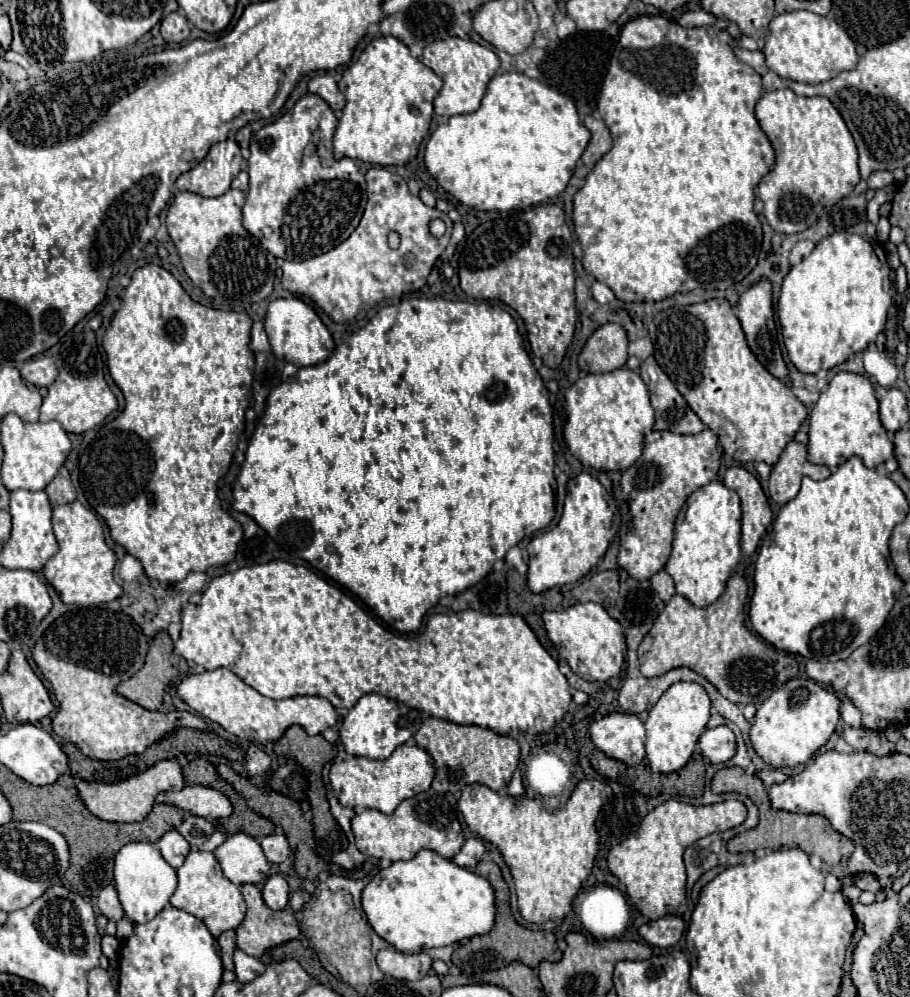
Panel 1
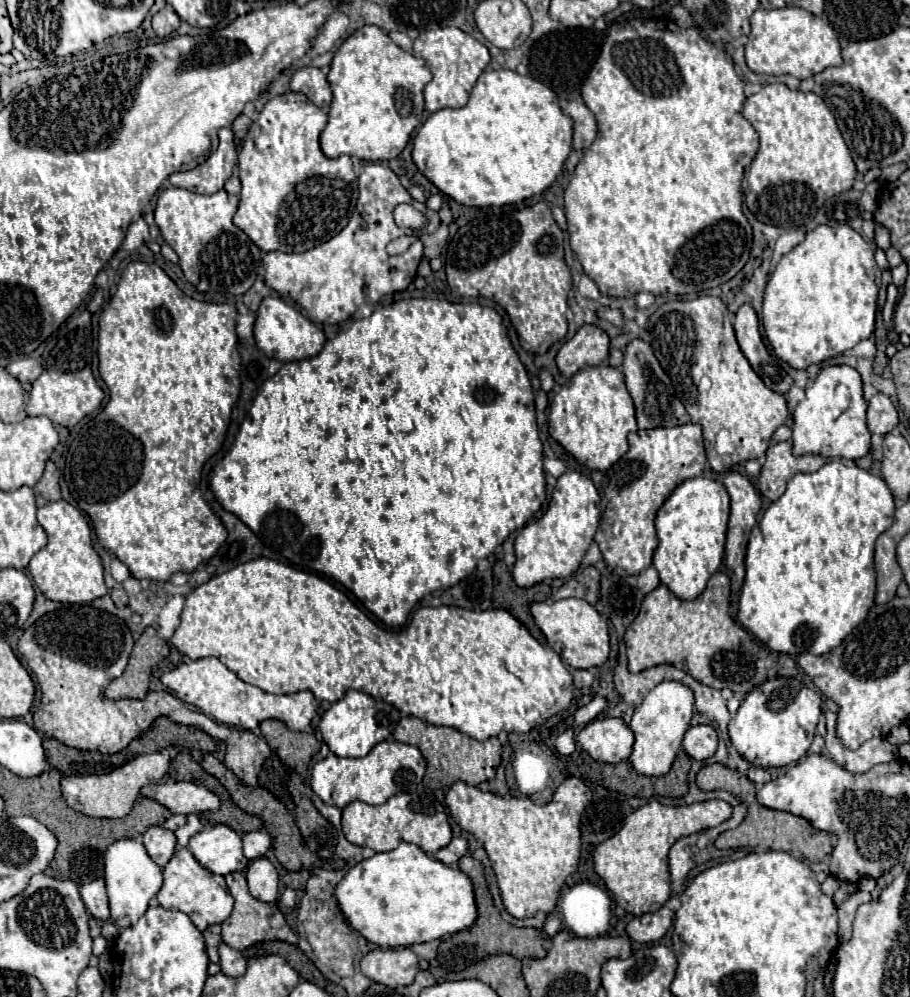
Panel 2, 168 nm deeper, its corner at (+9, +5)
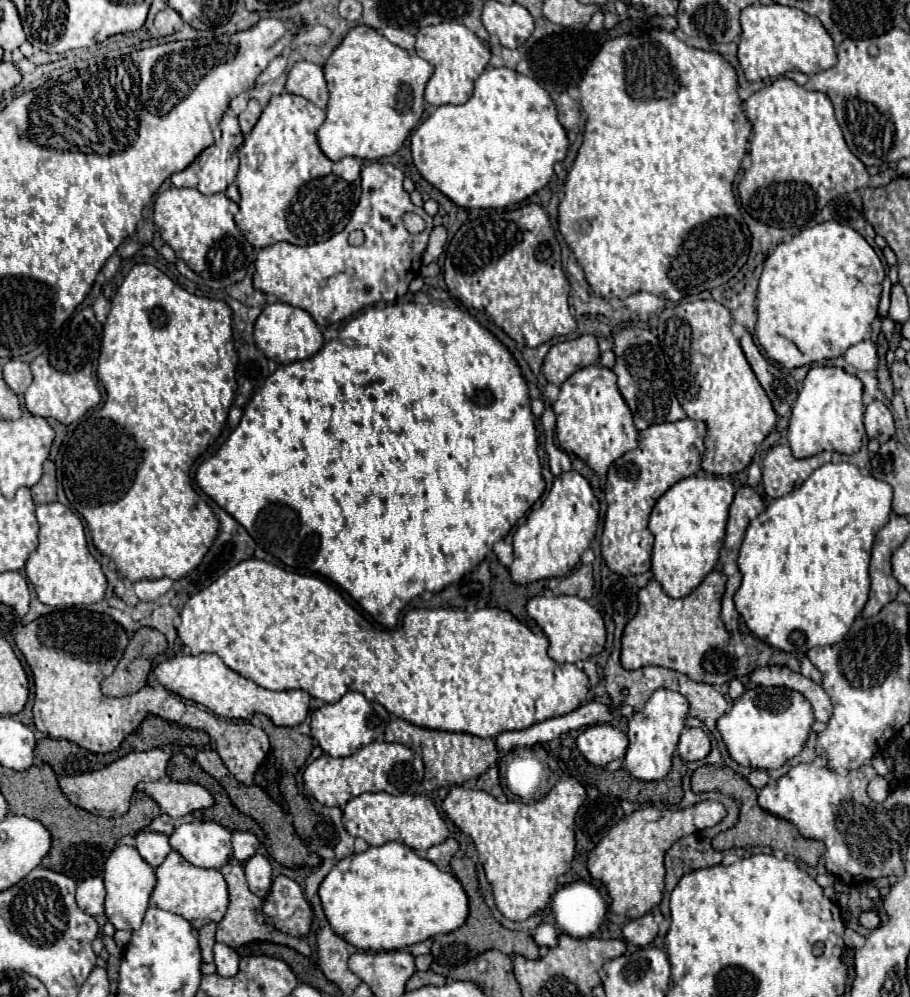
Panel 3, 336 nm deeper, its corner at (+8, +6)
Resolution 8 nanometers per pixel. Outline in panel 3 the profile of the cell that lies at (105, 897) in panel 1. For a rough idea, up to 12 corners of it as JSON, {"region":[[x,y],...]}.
{"region":[[101,877],[77,887],[77,905],[87,915],[101,915],[105,887]]}

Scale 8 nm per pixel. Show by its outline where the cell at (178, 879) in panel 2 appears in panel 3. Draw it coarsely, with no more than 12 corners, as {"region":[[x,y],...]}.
{"region":[[177,851],[155,871],[151,903],[195,929],[227,911],[217,869]]}

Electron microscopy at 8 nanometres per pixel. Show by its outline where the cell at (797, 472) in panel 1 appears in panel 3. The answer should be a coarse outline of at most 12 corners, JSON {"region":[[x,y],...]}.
{"region":[[775,445],[763,461],[763,487],[771,499],[791,493],[831,461],[823,451],[795,459]]}

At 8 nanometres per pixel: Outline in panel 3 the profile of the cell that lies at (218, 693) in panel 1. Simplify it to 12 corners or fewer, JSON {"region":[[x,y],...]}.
{"region":[[215,653],[179,655],[157,681],[219,717],[293,727],[309,693],[269,691]]}

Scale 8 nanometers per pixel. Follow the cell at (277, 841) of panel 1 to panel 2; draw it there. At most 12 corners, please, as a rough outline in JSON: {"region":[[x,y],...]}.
{"region":[[264,828],[244,834],[244,856],[262,858],[272,846]]}

